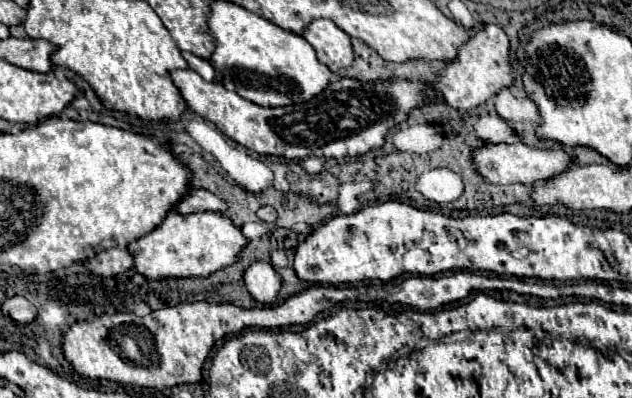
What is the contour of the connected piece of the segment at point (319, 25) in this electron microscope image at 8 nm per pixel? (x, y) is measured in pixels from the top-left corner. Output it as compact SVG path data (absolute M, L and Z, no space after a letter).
M316 18L300 34L316 50L316 56L332 72L348 68L352 64L350 36L342 32L332 20Z

